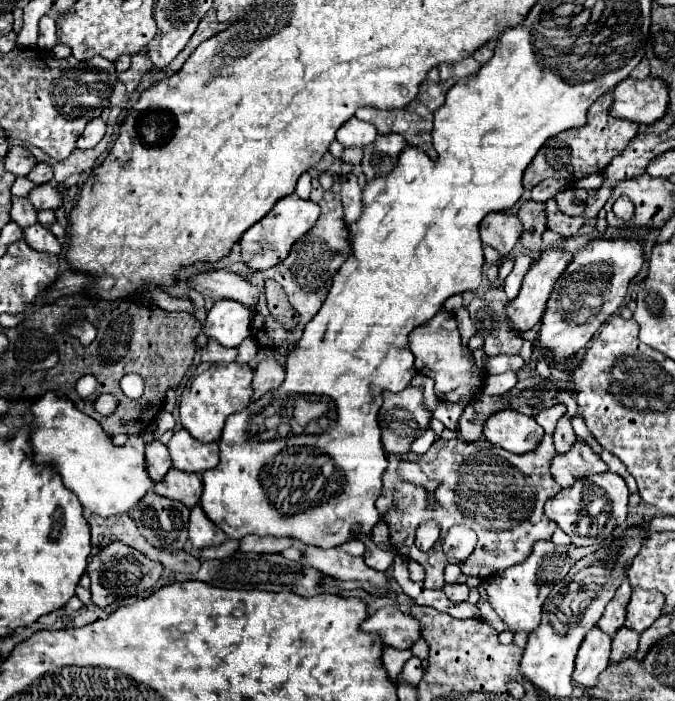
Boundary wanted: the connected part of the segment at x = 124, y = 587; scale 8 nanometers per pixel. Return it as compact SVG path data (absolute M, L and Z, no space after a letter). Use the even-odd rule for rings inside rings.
M113 542L107 548L103 548L97 556L93 556L91 564L87 566L87 572L91 576L91 594L93 594L93 602L101 608L123 600L123 598L133 598L141 592L145 592L147 588L151 588L161 572L163 566L161 562L153 562L147 556L143 556L141 552L137 552L135 548L129 548L121 542Z

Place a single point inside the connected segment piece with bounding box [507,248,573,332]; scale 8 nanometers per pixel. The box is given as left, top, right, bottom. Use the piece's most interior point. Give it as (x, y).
(527, 309)

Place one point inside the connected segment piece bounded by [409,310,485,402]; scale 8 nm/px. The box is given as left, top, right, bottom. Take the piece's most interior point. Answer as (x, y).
(440, 355)

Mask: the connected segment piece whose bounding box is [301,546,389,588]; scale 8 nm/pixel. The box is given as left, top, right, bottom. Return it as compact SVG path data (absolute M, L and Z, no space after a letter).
M305 546L301 552L301 562L337 580L361 580L361 582L371 582L379 588L389 588L389 582L383 572L367 568L363 556L349 556L341 548L323 550L317 546Z

